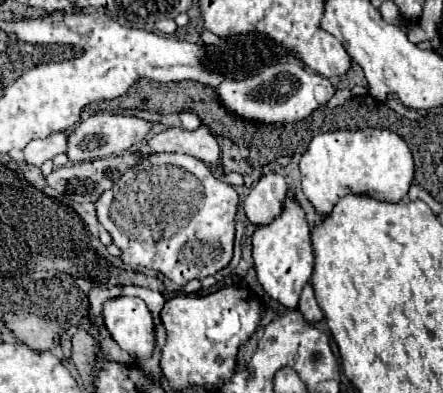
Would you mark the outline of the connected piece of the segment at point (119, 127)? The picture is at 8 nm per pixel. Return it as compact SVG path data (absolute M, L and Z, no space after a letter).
M99 112L85 122L81 122L71 134L69 134L69 148L67 156L71 162L85 162L95 160L103 156L115 156L133 147L133 144L141 144L147 138L149 122L143 118L130 115L117 115L109 112Z

